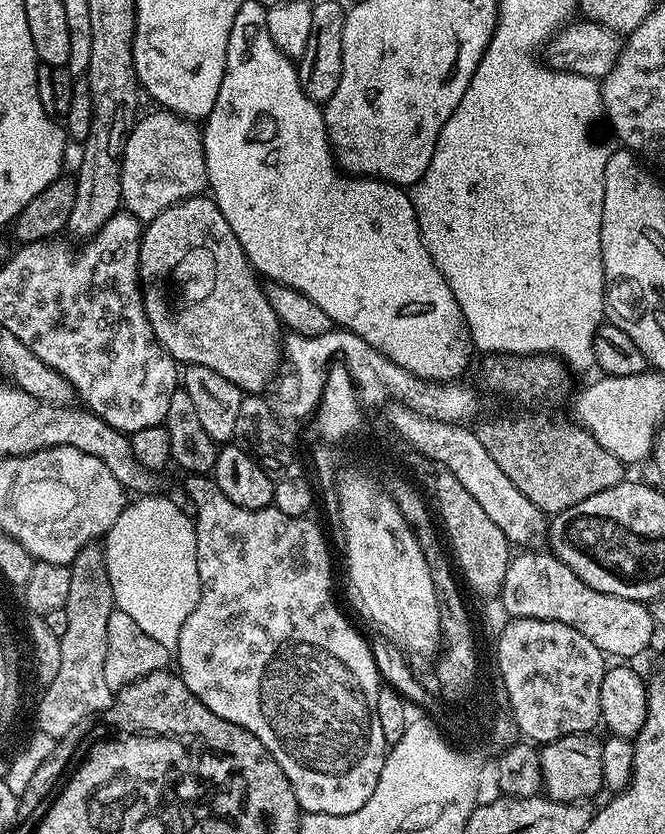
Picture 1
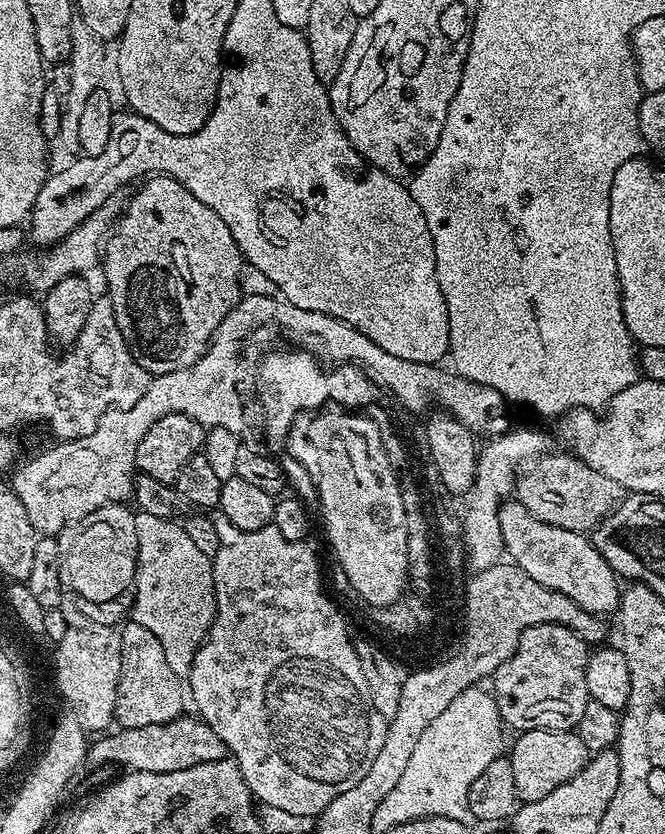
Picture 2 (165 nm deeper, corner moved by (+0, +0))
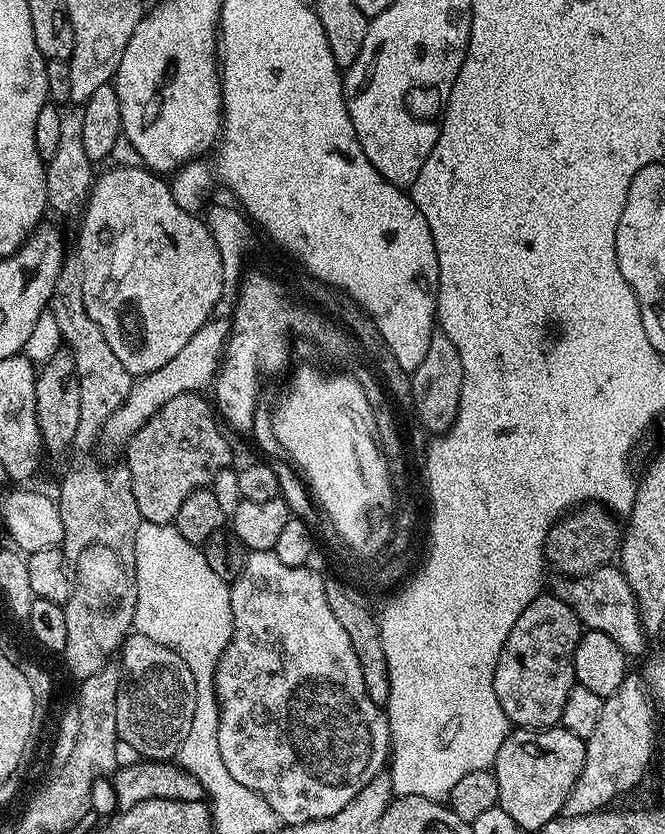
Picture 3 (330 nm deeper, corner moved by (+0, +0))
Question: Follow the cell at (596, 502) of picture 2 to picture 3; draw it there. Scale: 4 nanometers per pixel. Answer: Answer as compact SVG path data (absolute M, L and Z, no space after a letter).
M588 502L583 506L577 507L575 510L569 511L567 514L560 517L556 521L554 527L548 532L546 541L546 560L549 565L552 564L565 577L571 578L574 576L591 576L596 568L603 568L609 563L608 560L617 555L620 541L622 539L622 528L618 523L616 525L617 517L609 512L603 504L599 502Z

